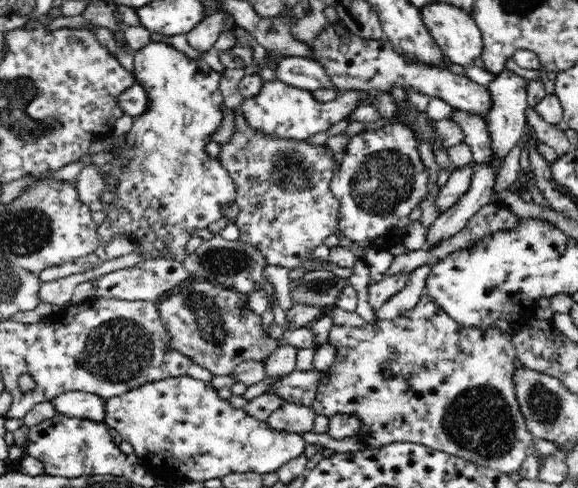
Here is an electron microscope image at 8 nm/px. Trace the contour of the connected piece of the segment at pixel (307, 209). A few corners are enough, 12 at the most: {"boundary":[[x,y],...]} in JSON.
{"boundary":[[239,111],[217,158],[238,240],[291,271],[337,226],[325,145]]}

